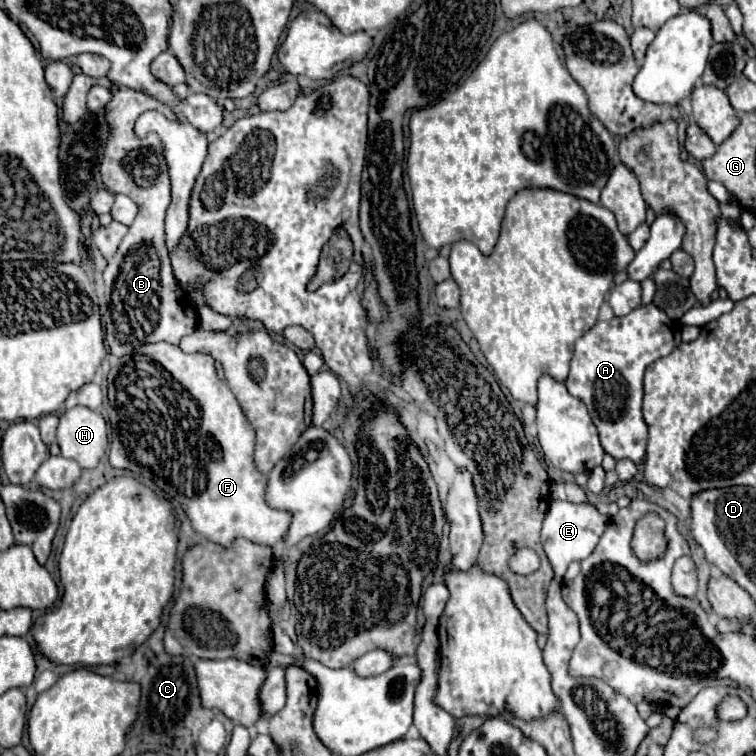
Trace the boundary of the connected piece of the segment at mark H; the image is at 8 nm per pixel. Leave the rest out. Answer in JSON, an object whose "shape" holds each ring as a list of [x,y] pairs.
{"shape":[[[72,407],[60,415],[58,445],[64,457],[76,459],[82,469],[94,469],[108,449],[108,427],[100,413]]]}

